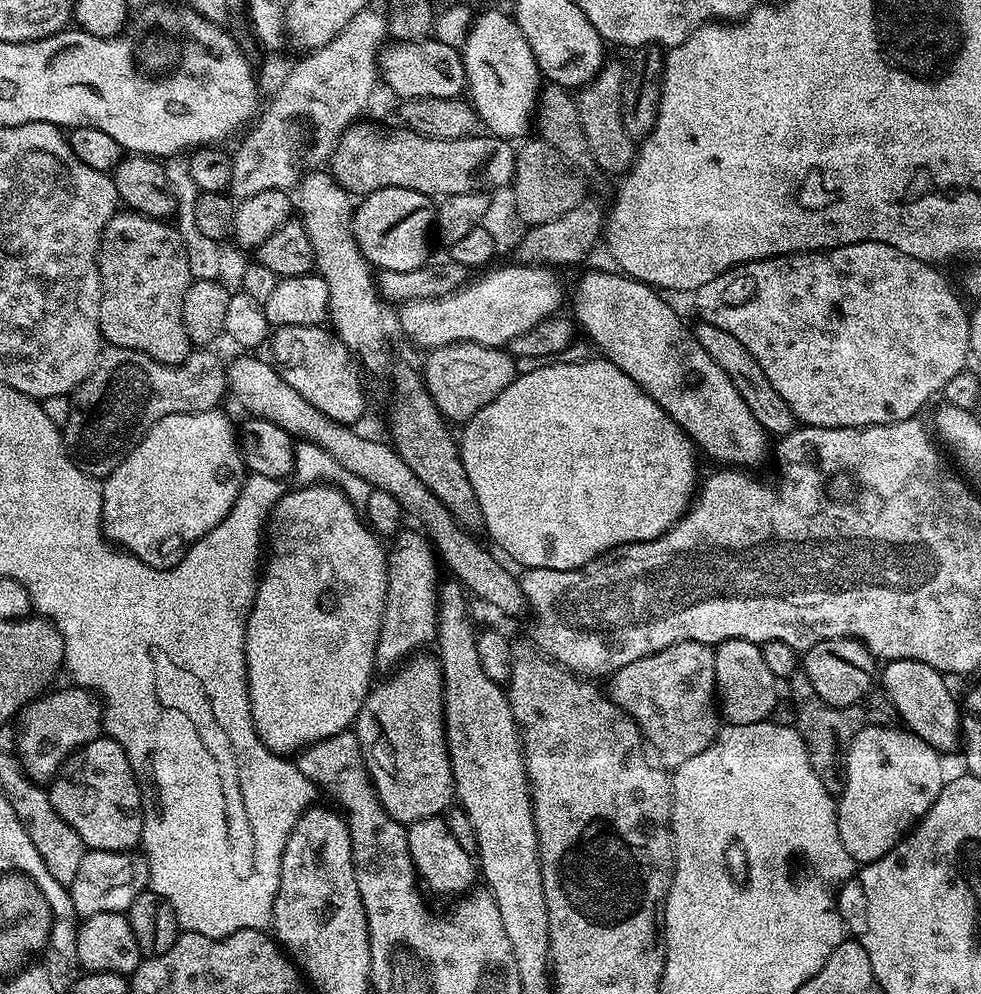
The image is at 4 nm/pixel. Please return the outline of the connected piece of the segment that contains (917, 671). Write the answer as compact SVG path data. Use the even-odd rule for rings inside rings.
M910 658L901 660L889 660L883 665L878 676L882 690L894 702L894 710L897 717L902 721L903 727L909 732L913 732L918 738L922 738L932 749L941 754L947 754L961 747L962 737L960 734L960 706L957 697L952 697L952 692L948 689L945 673L934 670L934 666L926 666L926 662L914 662Z

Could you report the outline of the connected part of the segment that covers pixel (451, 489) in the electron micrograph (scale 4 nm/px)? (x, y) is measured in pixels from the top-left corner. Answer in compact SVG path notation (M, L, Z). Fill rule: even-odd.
M400 368L391 377L392 380L392 437L390 443L397 454L418 474L418 482L442 502L453 519L465 529L476 534L484 528L482 506L478 506L478 498L474 498L474 486L470 486L470 478L466 478L466 470L462 466L460 445L457 437L452 436L449 421L434 406L430 394L424 389L423 379L416 376L408 368Z

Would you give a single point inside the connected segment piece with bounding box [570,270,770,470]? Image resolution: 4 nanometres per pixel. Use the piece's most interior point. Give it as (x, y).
(629, 323)

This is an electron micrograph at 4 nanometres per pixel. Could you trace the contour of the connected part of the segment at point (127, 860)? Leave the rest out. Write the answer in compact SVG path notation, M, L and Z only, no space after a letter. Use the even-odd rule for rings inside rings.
M85 851L74 882L70 885L72 905L77 917L87 918L107 912L127 913L136 897L145 891L148 882L148 861L135 851L94 852Z

